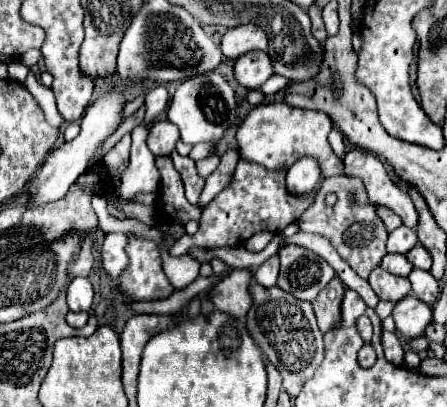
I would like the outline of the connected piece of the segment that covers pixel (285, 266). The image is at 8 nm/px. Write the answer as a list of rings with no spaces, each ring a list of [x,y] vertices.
[[[286,245],[278,251],[278,257],[280,257],[278,287],[292,293],[296,299],[312,303],[316,295],[334,277],[332,267],[316,253],[304,247]]]

